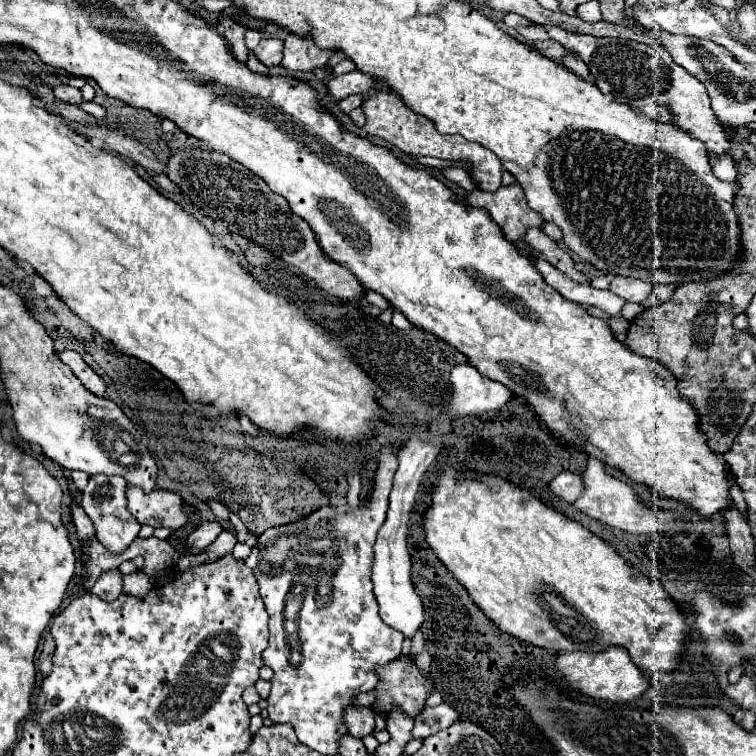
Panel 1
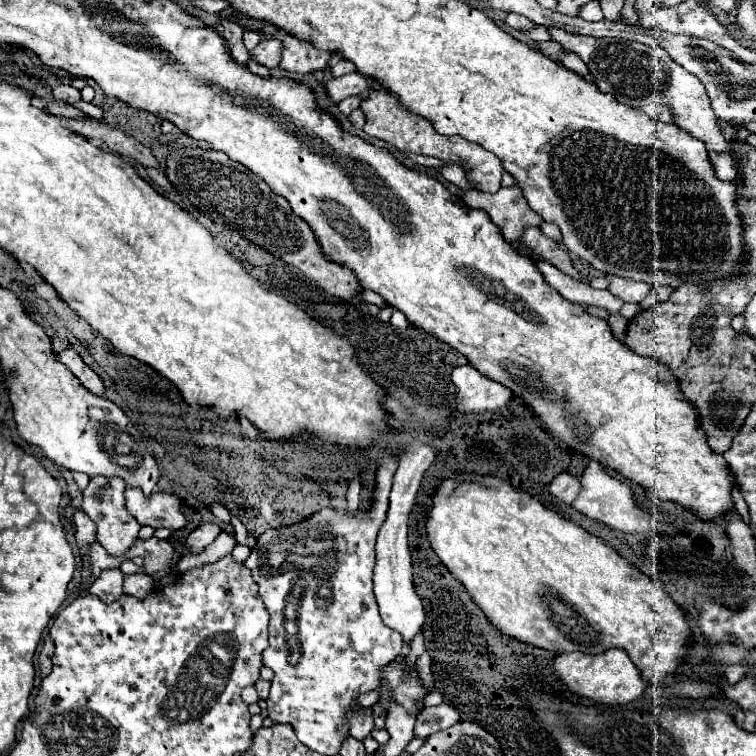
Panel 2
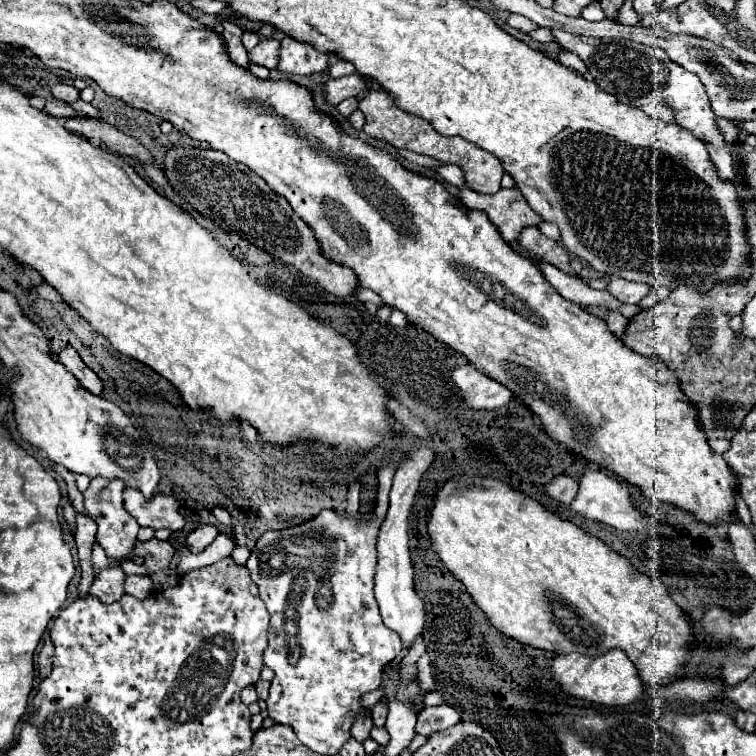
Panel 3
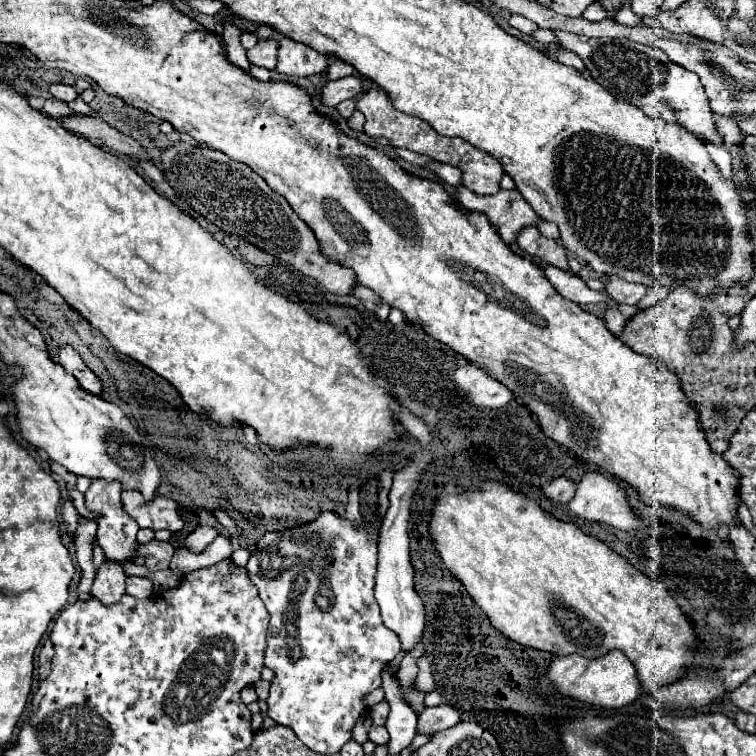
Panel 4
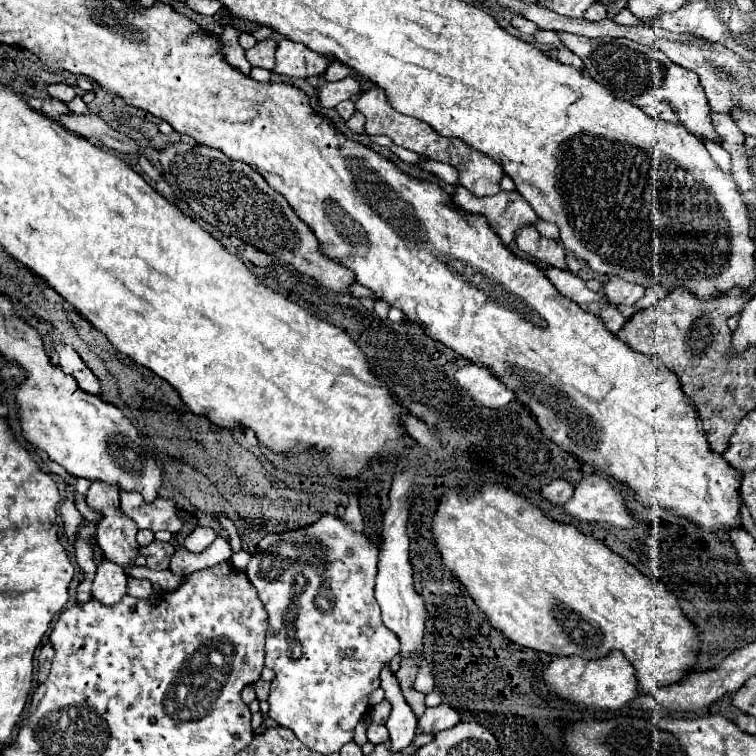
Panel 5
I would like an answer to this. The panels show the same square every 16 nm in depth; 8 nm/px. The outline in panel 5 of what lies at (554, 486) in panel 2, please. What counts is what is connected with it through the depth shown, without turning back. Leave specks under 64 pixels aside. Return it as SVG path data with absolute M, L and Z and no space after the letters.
M554 480L540 490L540 496L546 502L556 504L556 506L564 506L572 498L572 494L574 494L574 486L568 484L566 480Z

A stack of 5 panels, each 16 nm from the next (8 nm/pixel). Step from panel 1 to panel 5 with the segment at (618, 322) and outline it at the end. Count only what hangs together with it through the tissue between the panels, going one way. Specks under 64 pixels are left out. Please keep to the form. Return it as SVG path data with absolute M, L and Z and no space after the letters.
M602 306L600 318L602 318L604 326L606 326L610 332L614 332L614 334L616 334L616 332L622 328L622 324L626 322L626 318L624 318L616 308L612 308L612 306Z

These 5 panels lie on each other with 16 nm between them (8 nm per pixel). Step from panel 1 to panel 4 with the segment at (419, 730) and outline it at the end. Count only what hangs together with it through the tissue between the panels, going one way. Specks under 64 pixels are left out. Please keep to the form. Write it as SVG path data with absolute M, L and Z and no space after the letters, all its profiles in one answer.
M440 704L436 708L426 708L418 718L418 732L420 734L434 734L444 728L450 728L460 722L460 716L454 708Z

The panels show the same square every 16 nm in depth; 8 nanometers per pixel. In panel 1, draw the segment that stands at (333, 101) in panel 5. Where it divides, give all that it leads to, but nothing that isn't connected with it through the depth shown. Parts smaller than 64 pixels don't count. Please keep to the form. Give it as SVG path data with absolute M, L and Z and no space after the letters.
M354 70L350 74L344 74L344 76L338 76L338 78L328 80L326 86L328 86L328 92L330 92L332 100L334 102L340 102L340 100L344 100L346 96L352 96L352 94L366 96L368 90L372 90L374 82L376 82L376 78Z

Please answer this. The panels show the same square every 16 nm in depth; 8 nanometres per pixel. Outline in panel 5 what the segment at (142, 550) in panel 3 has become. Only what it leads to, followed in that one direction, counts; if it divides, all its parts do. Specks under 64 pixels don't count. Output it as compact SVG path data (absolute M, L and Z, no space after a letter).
M152 542L146 548L140 548L140 554L146 556L148 560L148 568L152 570L168 570L170 566L170 558L174 554L174 546L166 544L166 542Z

